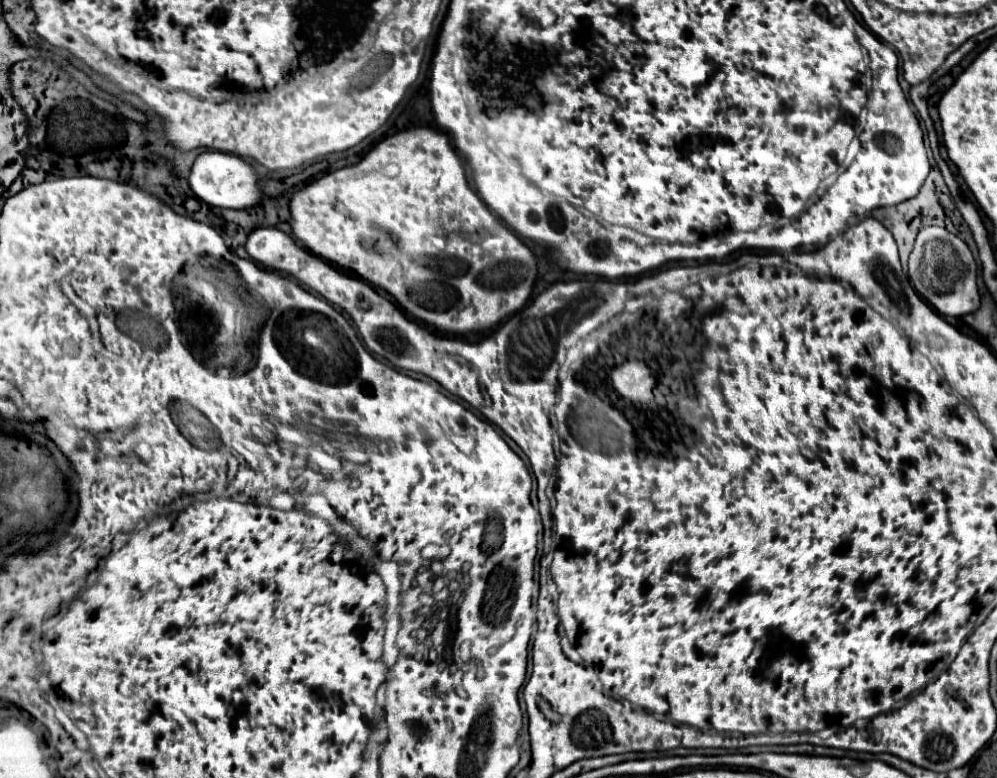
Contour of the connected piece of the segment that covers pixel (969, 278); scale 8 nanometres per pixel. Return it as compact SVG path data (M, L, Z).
M925 227L923 231L919 231L909 257L909 279L919 291L919 295L941 315L961 317L981 307L981 295L977 287L977 265L973 255L959 237L941 227Z

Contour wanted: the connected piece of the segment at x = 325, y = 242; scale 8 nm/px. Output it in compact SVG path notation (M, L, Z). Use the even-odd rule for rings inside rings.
M417 127L417 129L409 129L403 133L397 133L393 137L383 139L375 149L371 149L357 165L351 167L343 167L337 169L333 173L323 175L321 179L310 181L295 192L291 199L291 217L293 217L293 235L295 239L307 247L311 253L327 259L329 263L335 263L347 271L357 273L361 279L365 279L371 285L379 285L381 289L385 289L387 293L391 293L397 303L401 305L403 311L407 311L407 315L419 319L425 325L435 327L437 331L447 331L447 333L473 333L473 331L483 331L493 327L495 323L499 323L501 319L505 319L507 315L519 311L519 307L523 307L523 303L527 301L533 281L535 281L535 255L529 247L525 247L517 235L513 235L505 225L501 225L497 221L497 217L485 207L485 203L477 197L477 193L469 187L467 177L465 177L465 163L459 159L457 150L451 145L449 137L443 131L435 131L431 127ZM391 165L399 167L399 175L395 177L385 177L383 171L389 169ZM425 237L441 237L445 239L445 249L439 251L431 241L427 241Z

